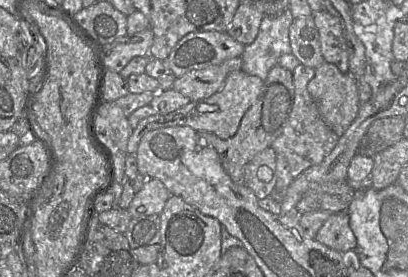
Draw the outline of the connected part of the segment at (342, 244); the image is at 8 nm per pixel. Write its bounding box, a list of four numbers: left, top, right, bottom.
[315,211,357,251]

